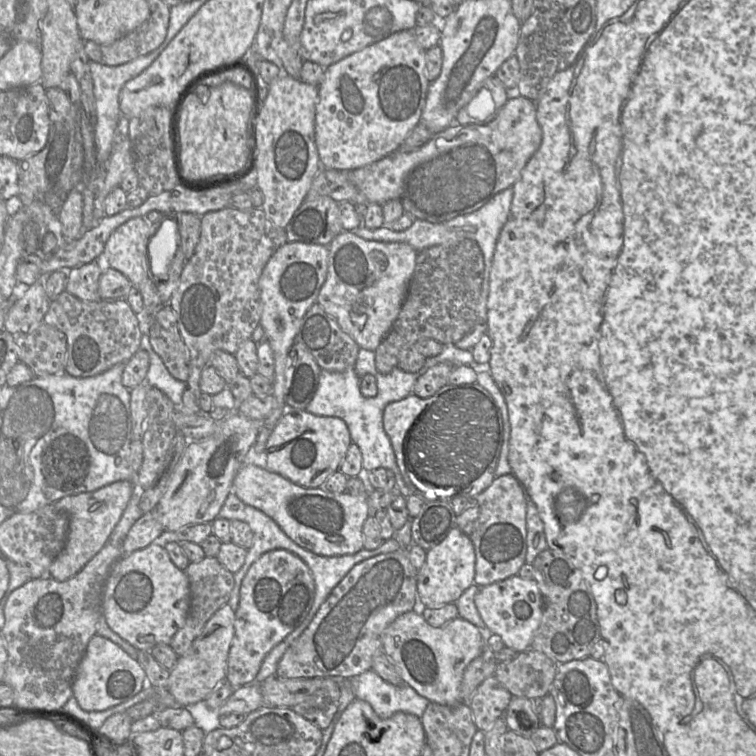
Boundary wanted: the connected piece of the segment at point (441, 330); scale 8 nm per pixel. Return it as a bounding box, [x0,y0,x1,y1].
[375,240,484,374]

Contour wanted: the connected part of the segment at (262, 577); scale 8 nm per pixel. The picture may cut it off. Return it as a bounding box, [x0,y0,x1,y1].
[225,549,314,689]

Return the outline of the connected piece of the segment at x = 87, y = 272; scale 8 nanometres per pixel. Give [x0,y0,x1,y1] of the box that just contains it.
[65,261,102,301]

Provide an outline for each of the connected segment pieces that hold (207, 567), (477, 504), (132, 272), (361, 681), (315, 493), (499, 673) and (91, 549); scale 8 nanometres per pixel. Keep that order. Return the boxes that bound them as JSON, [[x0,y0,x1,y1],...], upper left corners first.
[[169,557,234,657],[456,474,527,587],[103,217,163,335],[320,669,430,747],[231,463,370,556],[494,649,557,699],[49,480,139,581]]

